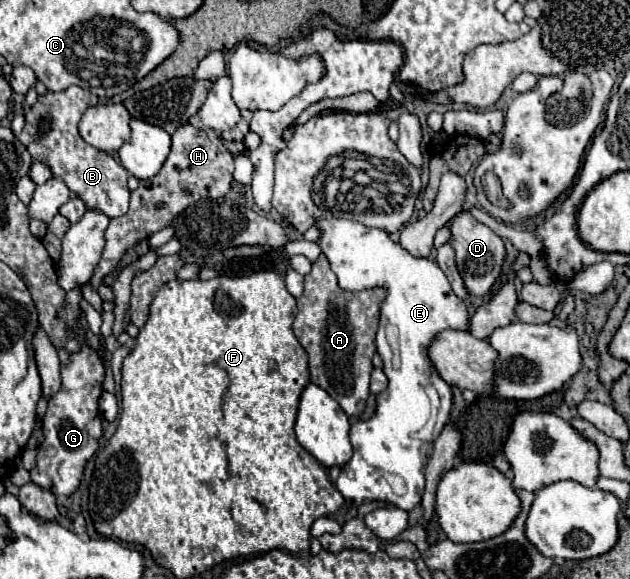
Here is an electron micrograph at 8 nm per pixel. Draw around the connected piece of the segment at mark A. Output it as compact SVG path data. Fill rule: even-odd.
M320 255L314 261L312 271L306 275L304 293L298 299L298 315L292 327L296 339L308 353L310 381L338 401L348 417L358 417L364 411L370 395L368 385L374 369L372 357L376 353L374 337L384 297L386 291L378 291L378 287L358 293L340 289L326 255Z

